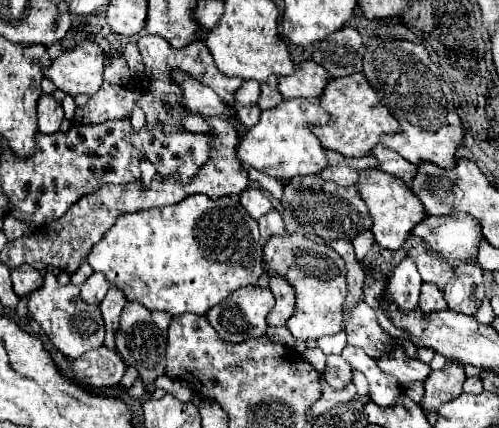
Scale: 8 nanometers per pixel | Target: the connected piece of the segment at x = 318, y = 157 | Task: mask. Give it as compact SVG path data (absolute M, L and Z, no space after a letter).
M318 99L283 100L275 110L265 110L261 114L261 120L241 138L237 156L241 158L241 162L273 178L319 174L323 168L327 168L327 158L321 142L311 132L311 126L327 124L331 118L320 106Z

